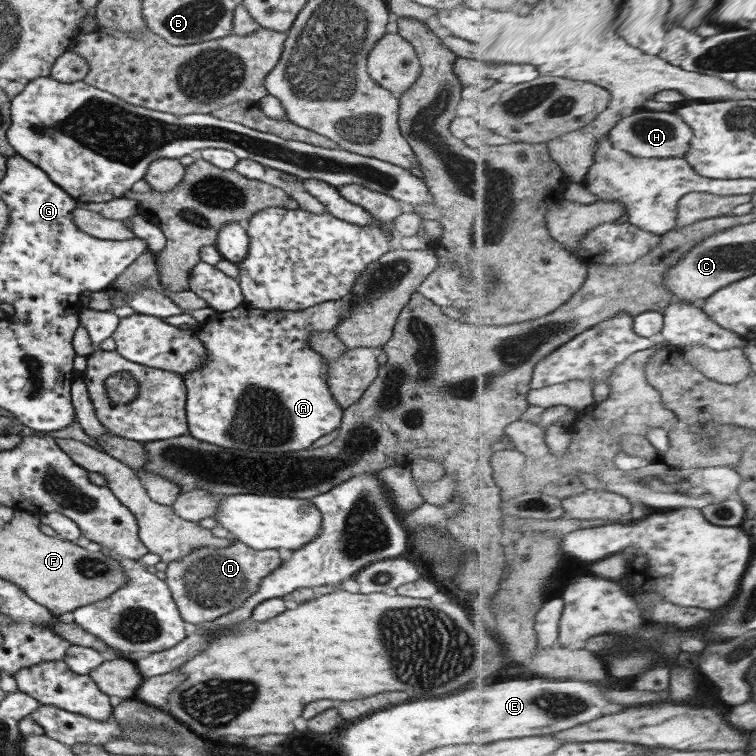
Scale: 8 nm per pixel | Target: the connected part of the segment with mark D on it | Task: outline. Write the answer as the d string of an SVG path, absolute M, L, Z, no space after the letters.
M232 539L225 548L195 548L187 556L166 563L165 584L175 602L181 621L190 629L212 622L257 592L263 577L281 564L277 549L253 550Z

